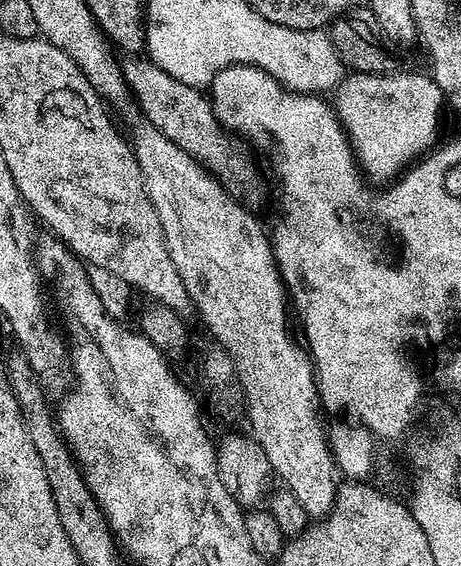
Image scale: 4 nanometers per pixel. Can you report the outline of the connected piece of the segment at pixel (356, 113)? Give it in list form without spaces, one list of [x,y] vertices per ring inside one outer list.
[[[354,70],[338,85],[332,96],[332,103],[334,111],[338,114],[338,121],[341,122],[350,140],[350,147],[354,149],[358,167],[371,181],[372,179],[386,180],[382,182],[393,181],[399,173],[409,168],[439,143],[438,123],[442,120],[444,97],[442,86],[434,80],[433,75],[421,76],[418,72],[401,70],[383,73]]]

